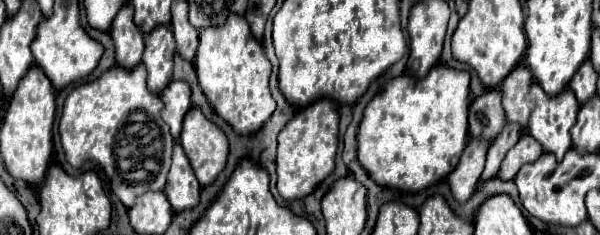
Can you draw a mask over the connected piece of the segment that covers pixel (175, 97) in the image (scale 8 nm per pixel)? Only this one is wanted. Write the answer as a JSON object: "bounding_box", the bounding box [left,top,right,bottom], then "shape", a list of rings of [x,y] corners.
{"bounding_box":[162,81,192,139],"shape":[[[170,81],[168,87],[162,91],[162,101],[164,101],[162,119],[168,123],[174,139],[180,137],[184,115],[192,107],[190,95],[192,95],[192,91],[186,81]]]}

